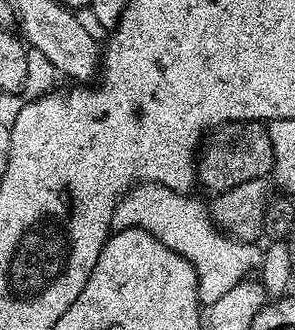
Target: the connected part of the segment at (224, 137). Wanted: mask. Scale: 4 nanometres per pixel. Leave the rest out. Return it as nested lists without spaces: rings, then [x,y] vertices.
[[[230,121],[228,125],[214,128],[208,134],[203,152],[195,162],[195,177],[210,189],[210,194],[220,195],[231,187],[265,177],[272,168],[273,148],[269,142],[268,128],[259,121]]]

